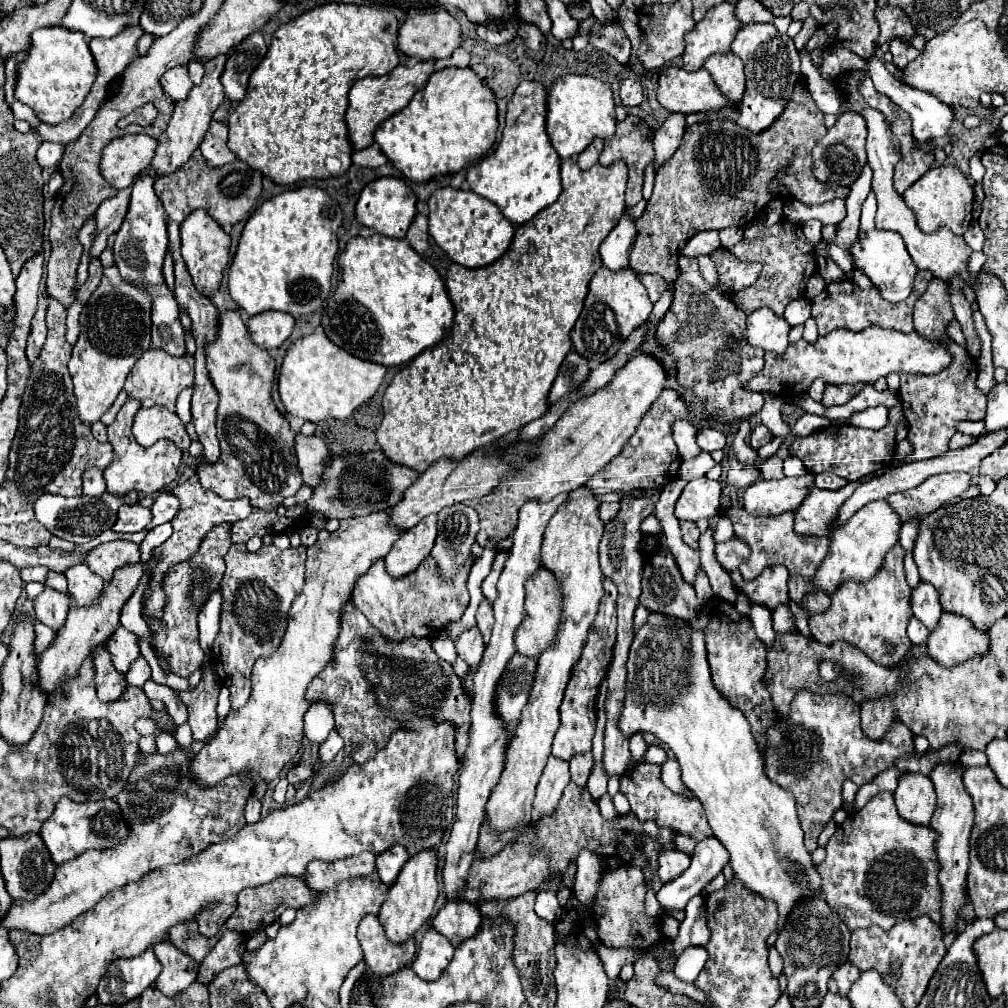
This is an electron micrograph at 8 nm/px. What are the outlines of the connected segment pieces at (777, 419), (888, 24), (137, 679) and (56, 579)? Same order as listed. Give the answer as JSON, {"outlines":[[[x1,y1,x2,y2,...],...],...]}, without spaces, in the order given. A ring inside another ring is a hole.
{"outlines":[[[765,394,765,406,761,410,761,422,773,432,773,436,785,436,791,432,791,428,783,421,781,417,781,407,784,399,781,396]],[[877,8,875,12,877,20,879,20,879,28,881,28,881,36,877,40,877,44,883,44,891,38,915,38,917,30,913,28,909,16,905,16,905,12,901,12,901,8]],[[139,656,139,660,135,660,127,672,127,682,143,688,147,680,151,680,151,666,143,656]],[[49,574,49,578,47,578,47,582,45,582,45,586,49,586,49,588,55,588,55,590,59,590,59,592,67,592,67,580,65,580,65,576,63,574]]]}

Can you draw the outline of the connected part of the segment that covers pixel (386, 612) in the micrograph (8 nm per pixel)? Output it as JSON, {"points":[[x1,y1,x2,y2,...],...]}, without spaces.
{"points":[[429,556,412,573,412,582,409,576,393,578,385,570,383,560,375,560,367,574,363,574,353,588,353,604,359,608,367,620,389,640,405,640,409,636,419,638,433,638,439,626,447,622,459,620,469,604,467,594,467,574,465,568,459,572,455,582,447,582,437,574,435,560]]}

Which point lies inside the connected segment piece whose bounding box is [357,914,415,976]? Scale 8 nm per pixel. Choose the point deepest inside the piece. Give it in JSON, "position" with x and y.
{"position":[382,957]}

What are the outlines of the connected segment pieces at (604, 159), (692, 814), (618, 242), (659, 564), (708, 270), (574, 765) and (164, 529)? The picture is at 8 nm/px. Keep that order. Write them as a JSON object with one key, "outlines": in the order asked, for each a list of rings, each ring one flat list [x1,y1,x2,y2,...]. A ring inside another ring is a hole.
{"outlines":[[[629,114,623,122,617,122,617,132,613,140,605,140,605,148,599,156,599,164,609,166,617,160,625,162,629,168,629,182,625,200,627,206,635,206,643,200,643,172,653,160,653,130,637,114]],[[637,764,621,778,621,792,627,796,631,810,637,814,639,820,655,820,659,826,681,830,681,834,689,834,695,840,705,840,713,836,709,828,705,808,697,796,681,796,671,792,661,780,661,766,659,764]],[[623,214,617,226,611,230,611,234,601,244,601,250,599,250,601,260,603,260,603,266,607,266,609,270,621,270,629,266,629,252,631,252,635,234,637,234,635,222,637,218]],[[667,550,657,552,653,558,649,558,645,562,645,570,643,570,643,592,641,592,641,600,643,606,647,606,653,612,661,612,673,618,681,618,681,620,691,620,699,614,701,610,701,602,697,600,695,588,685,582,685,578,681,576,681,570,677,568,677,562,673,560,673,554]],[[701,256,701,258,699,258,699,266,701,266,703,278,705,278,707,282,711,282,711,284,717,284,717,272,715,272,715,266,713,266,713,262,709,260,709,256]],[[591,752,587,754,577,754,575,758,571,758,571,780,577,782,579,786,583,786,589,778,589,772,593,768,593,758,591,758]],[[163,524,163,526,157,526,157,528,149,530,145,540,141,542,141,562,143,564,147,564,153,558,151,556,151,548,155,548,157,544,163,544,171,536,171,532,173,532,171,524]]]}

